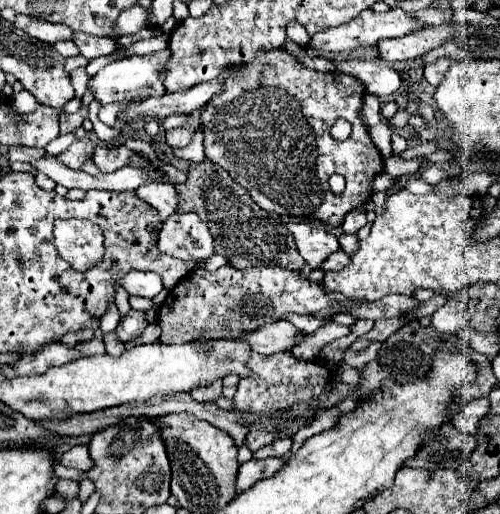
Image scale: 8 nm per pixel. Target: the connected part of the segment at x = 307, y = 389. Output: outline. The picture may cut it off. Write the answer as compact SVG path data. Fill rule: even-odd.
M253 352L247 365L252 375L240 379L238 391L234 395L234 411L244 413L244 423L248 425L246 441L250 451L258 451L260 447L272 443L278 435L292 437L300 427L310 425L312 417L286 417L284 413L300 401L310 403L312 399L320 397L332 379L332 369L320 361L300 361L291 352L270 356Z

